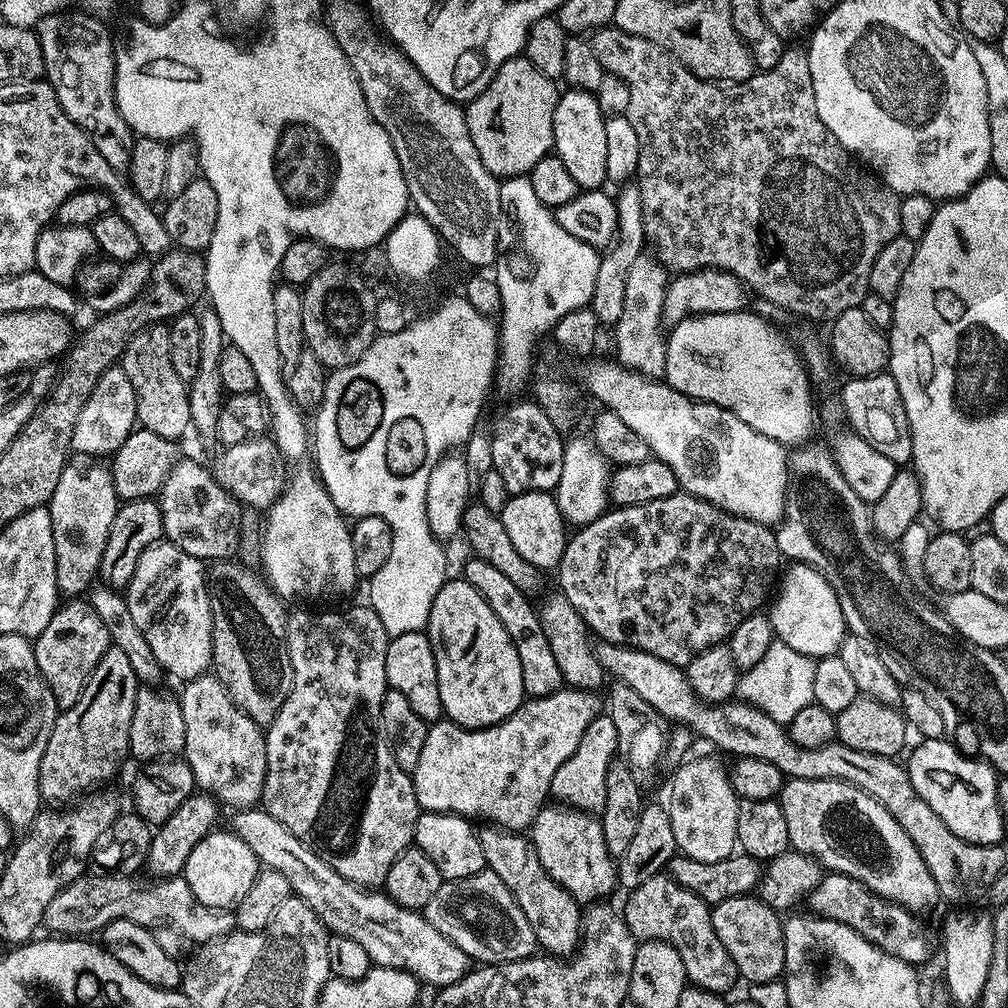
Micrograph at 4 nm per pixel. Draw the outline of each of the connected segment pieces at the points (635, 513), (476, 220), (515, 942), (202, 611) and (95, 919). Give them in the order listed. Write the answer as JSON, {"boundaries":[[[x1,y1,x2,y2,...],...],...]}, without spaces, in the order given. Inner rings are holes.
{"boundaries":[[[681,490,670,498,658,498,658,502,646,502,625,508,613,507,611,510,605,511,604,515,599,516,594,522,573,531,569,535,568,544,564,547,564,553,560,559,558,588,566,598,570,598,570,606,574,606,574,610,578,610,578,614,584,619,585,624,593,633,597,632,600,640,609,640,611,644,625,644,627,648,646,650,646,654,654,654,654,658,662,658,662,662,686,666,695,656,702,654,702,650,727,641,728,637,732,635,732,631,738,626,738,622,742,622,742,618,746,618,752,612,759,612,765,607,766,601,777,583,781,568,782,557,778,550,776,533,769,525,735,516,702,498,690,496]],[[344,4,329,12,327,9,326,23,332,29,338,46,342,46,362,86,370,114,374,114,378,126,390,134,394,154,398,154,397,169,402,178,406,178,411,207,424,216,426,222,430,222,432,229,440,235,447,247,449,244,466,263,476,267,473,269,484,270,487,264,488,267,495,265,500,246,500,180,492,176,486,166,482,166,482,158,478,158,478,150,474,150,474,142,470,142,464,108,457,101,438,94,438,90,434,90,434,86,430,86,424,75,404,57,404,53,381,36,369,13,363,7,360,8]],[[487,870,470,878,444,880,434,893,434,898,422,909,422,915,438,930,446,934,458,950,467,954,469,961,484,966,509,964,515,960,525,960,537,951,536,935,522,914,522,906,510,894,506,882,498,874]],[[151,544,142,554,142,558,138,558,134,578,126,589,126,599,130,606,130,615,142,632,146,646,150,646,151,653,167,675,169,672,170,675,177,676,180,682,187,682,205,675,212,668,212,619,206,568,202,561,173,544]],[[85,874,70,882,51,899,44,911,43,927,60,938,88,938,99,933,110,922,125,920,143,928,161,930,169,928,185,936,192,946,209,944,229,935,236,928,236,913,230,908,205,906,194,898,194,890,185,882,183,875,167,878,139,880,139,875]]]}

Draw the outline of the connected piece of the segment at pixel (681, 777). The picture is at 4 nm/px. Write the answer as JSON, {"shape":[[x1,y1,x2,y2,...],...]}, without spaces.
{"shape":[[704,756,701,760,688,758,679,765,680,768,672,776,672,785,668,788,666,807,670,814,670,826,674,826,674,842,683,855,694,858,694,862,722,862,722,858,733,855,738,845,738,806,741,797,732,789,729,773,716,760]]}

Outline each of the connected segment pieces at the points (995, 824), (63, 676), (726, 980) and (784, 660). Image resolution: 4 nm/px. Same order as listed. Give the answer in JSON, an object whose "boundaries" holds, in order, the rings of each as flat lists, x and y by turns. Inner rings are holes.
{"boundaries":[[[947,738,921,739,919,743,912,753,907,753,906,767,910,782,922,802,926,802,926,806,930,806,930,810,934,810,934,814,938,814,958,838,971,844,1000,844,1006,826,998,806,996,769,983,758,971,760,963,756,961,749]],[[72,598,64,603,57,607,46,630,35,637,32,645,34,658,38,658,38,670,42,678,46,678,56,699,56,707,60,710,78,702,86,682,92,677,92,671,98,666,102,654,106,654,110,647,106,626,102,626,102,618,94,614,87,599]],[[661,874,642,882,642,886,631,889,627,896,628,901,622,904,622,915,630,934,636,937,637,941,661,940,674,946,674,950,678,950,678,955,682,958,682,966,686,966,689,981,695,987,728,994,728,991,735,986,736,980,741,979,738,966,734,966,734,958,726,954,726,946,722,946,722,938,718,938,714,930,712,908,702,898,698,898,698,894,686,890,686,886,672,879,671,875]],[[775,639,766,650,766,655,758,661,758,666,739,673,736,681,736,690,739,699,746,704,753,704,762,710,774,722,787,726,802,710,802,706,814,701,814,670,816,660,806,654,798,654,798,650,790,650,781,640]]]}

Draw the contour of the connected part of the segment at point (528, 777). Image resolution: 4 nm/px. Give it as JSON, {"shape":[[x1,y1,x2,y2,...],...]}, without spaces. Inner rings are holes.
{"shape":[[560,688,549,696,525,699,520,709,501,724,489,728,462,728,447,718,441,718,429,727,426,743,422,745,422,755,418,757,418,766,410,774,414,794,421,809,426,812,454,812,465,818,482,816,510,832,523,833,531,829,534,818,545,807,549,799,554,774,558,766,578,750,586,726,601,715,602,700,595,691,586,688]]}

